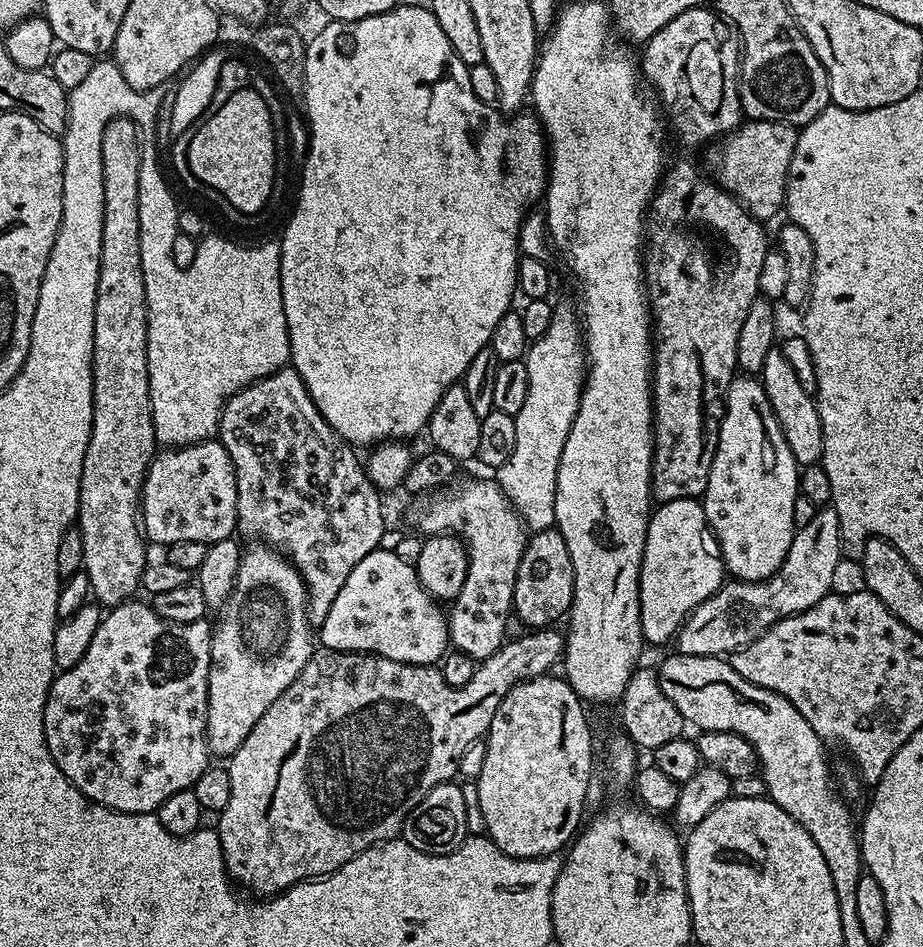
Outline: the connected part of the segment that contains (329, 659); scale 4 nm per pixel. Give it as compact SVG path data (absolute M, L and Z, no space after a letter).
M556 626L538 628L529 631L529 636L524 636L521 640L505 639L504 644L490 658L477 663L474 678L470 678L470 682L466 682L466 686L461 688L450 686L436 666L394 662L390 658L382 658L370 652L335 652L333 648L313 651L298 678L290 682L290 686L286 686L286 690L282 690L278 698L274 698L266 714L258 718L254 730L246 734L246 742L242 742L242 746L238 746L238 750L227 761L230 802L226 802L226 806L218 814L218 831L229 880L241 889L253 888L258 894L257 897L271 898L304 880L315 880L329 876L331 872L340 871L343 864L355 861L357 854L370 846L397 839L403 833L404 823L408 821L414 806L418 806L418 802L422 802L422 798L426 798L430 790L440 784L449 783L457 775L462 754L466 754L466 746L470 746L470 742L487 737L490 722L502 698L510 694L512 687L522 680L533 680L535 676L551 673L555 669L552 667L561 663L566 636L558 629Z

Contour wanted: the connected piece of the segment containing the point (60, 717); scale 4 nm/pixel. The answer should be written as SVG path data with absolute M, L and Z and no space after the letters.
M139 599L125 600L123 604L109 607L100 617L100 625L94 631L94 638L77 665L61 671L48 687L48 697L44 707L44 733L46 746L54 758L56 765L66 774L66 778L86 798L95 804L113 808L115 812L151 812L170 798L170 794L178 794L178 790L192 788L202 778L202 774L210 767L210 749L208 746L208 675L212 661L213 625L207 619L194 622L174 622L158 615L151 603L139 604Z

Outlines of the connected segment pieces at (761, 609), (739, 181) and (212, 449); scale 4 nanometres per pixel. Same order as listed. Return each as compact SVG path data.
M825 506L819 509L806 526L796 529L792 537L792 545L782 562L782 566L768 580L738 580L729 579L720 585L720 588L706 602L698 605L688 619L685 620L680 631L674 637L675 651L682 656L719 656L727 657L739 648L745 648L750 642L754 642L770 626L774 626L782 618L790 618L799 612L810 610L810 606L817 604L824 596L833 591L832 583L836 580L836 571L842 561L842 533L840 531L840 519L835 508Z
M748 120L709 147L713 148L708 152L707 171L711 179L731 192L754 219L769 222L779 212L781 215L785 207L788 167L790 158L794 158L797 135L797 129L783 120Z
M219 439L164 450L153 459L140 490L139 515L149 541L161 546L178 542L213 544L237 531L236 471Z

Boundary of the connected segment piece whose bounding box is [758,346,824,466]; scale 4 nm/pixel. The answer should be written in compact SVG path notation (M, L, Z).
M773 346L766 354L766 362L762 362L758 379L766 390L766 398L770 398L770 406L778 418L778 426L782 426L782 438L786 438L786 446L790 446L790 454L794 454L797 465L821 463L824 458L824 435L816 401L813 393L800 385L790 362L786 362L786 354L779 347Z

